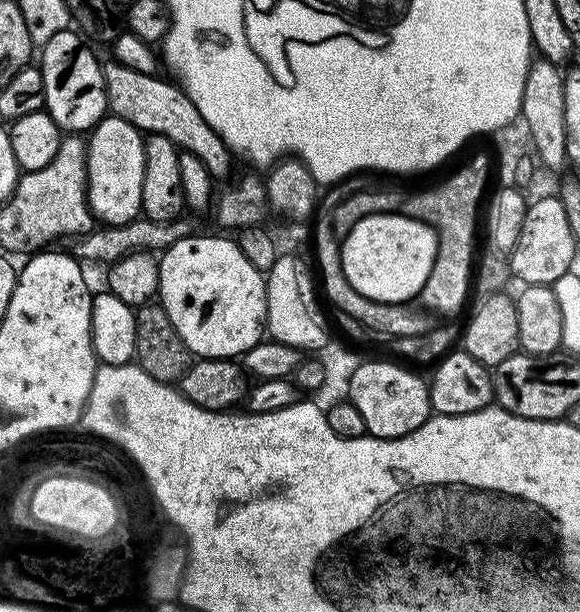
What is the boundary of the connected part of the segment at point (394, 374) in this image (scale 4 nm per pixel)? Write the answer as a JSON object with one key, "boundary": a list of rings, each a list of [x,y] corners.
{"boundary":[[[365,361],[354,372],[352,385],[350,401],[362,412],[365,429],[371,437],[405,438],[428,422],[433,413],[429,383],[392,362]]]}

